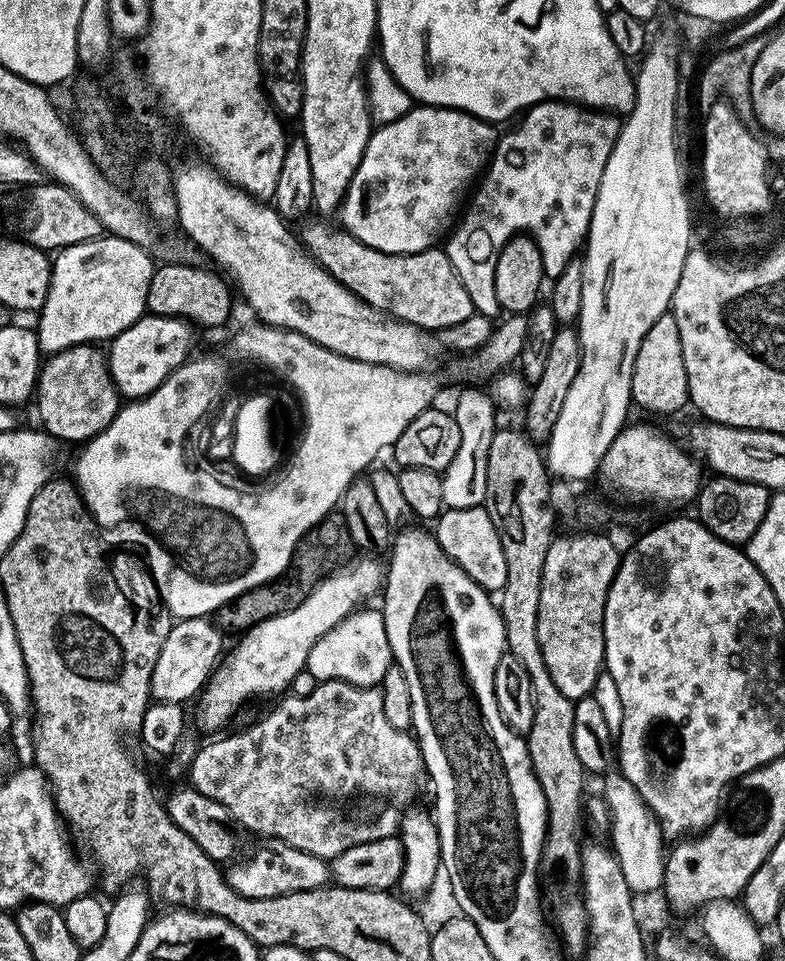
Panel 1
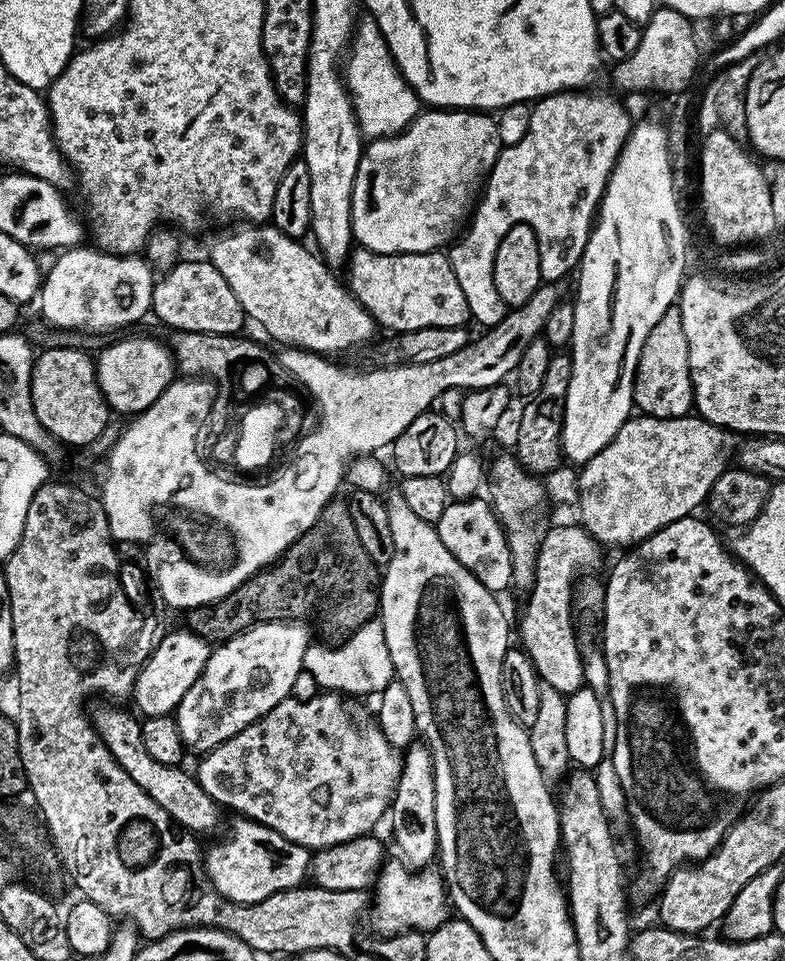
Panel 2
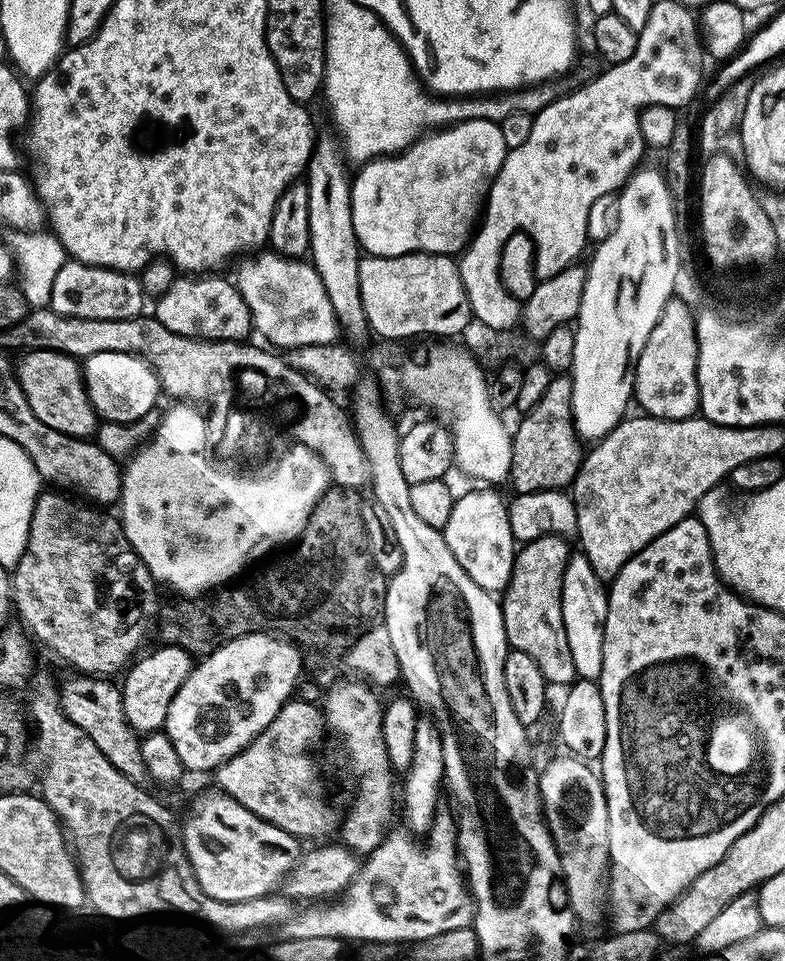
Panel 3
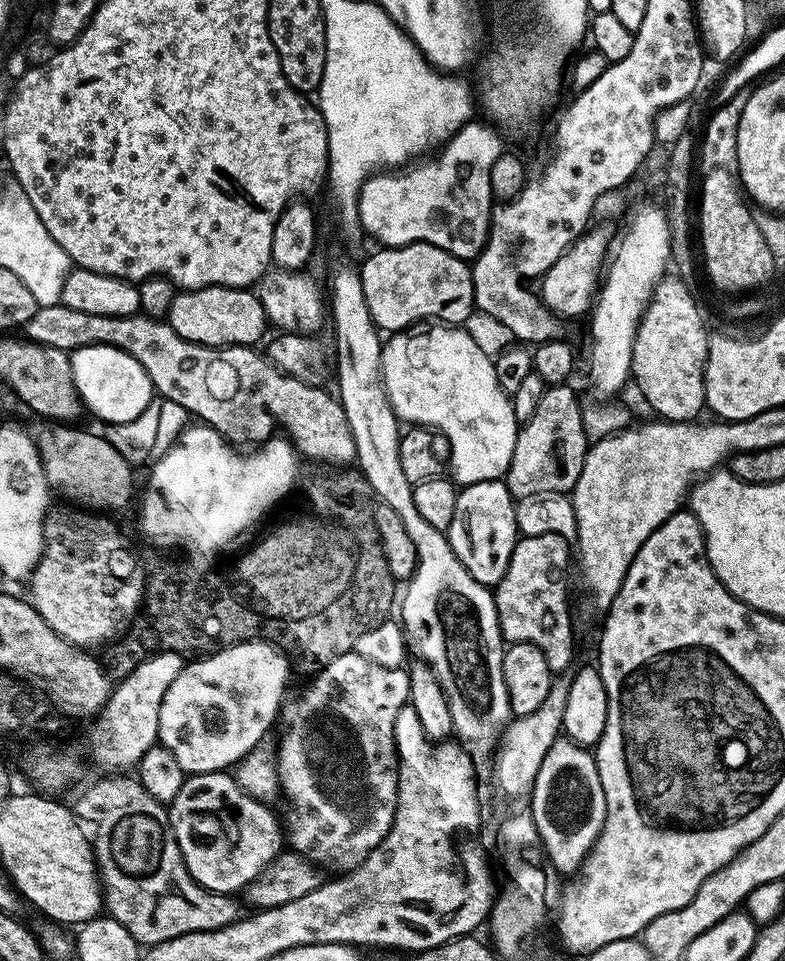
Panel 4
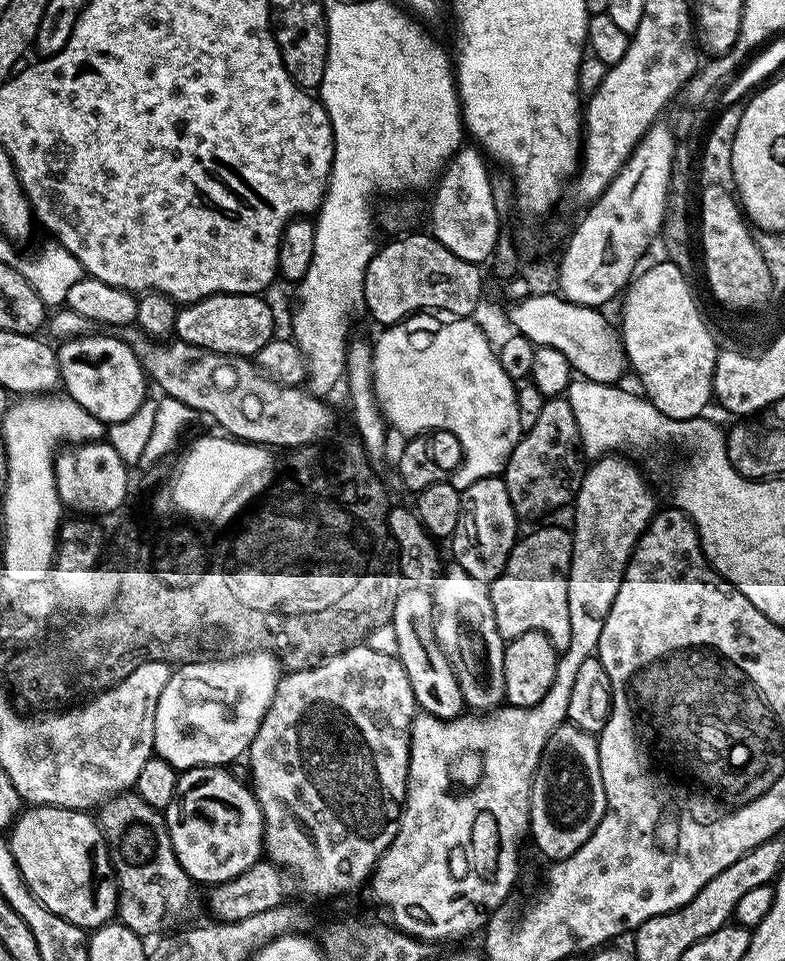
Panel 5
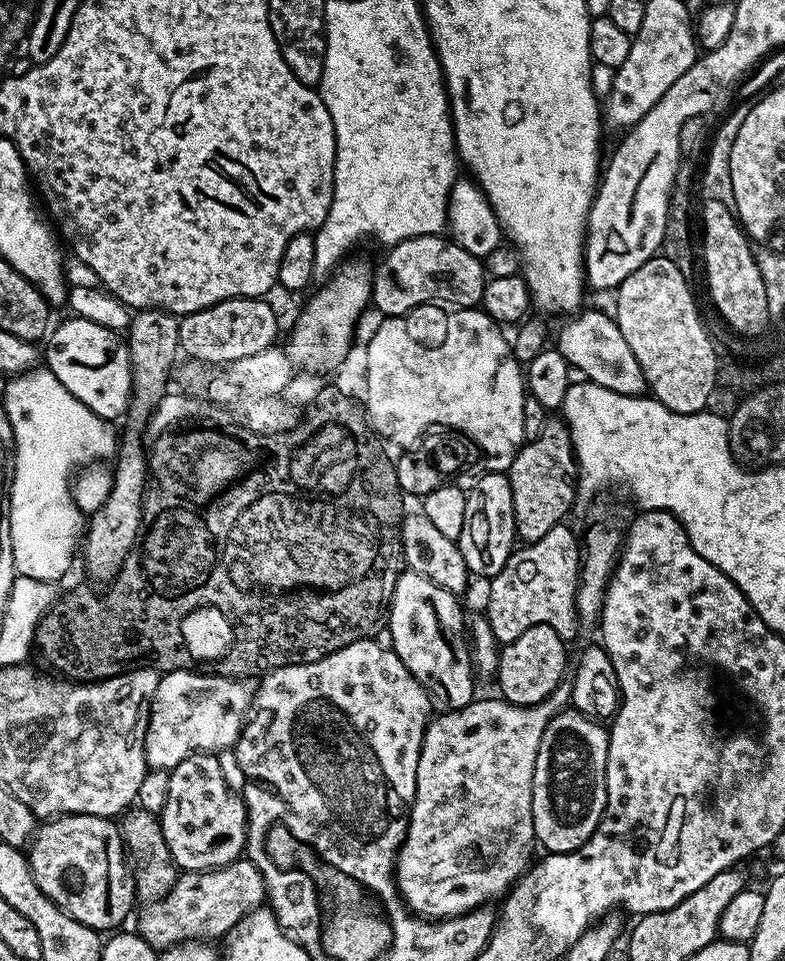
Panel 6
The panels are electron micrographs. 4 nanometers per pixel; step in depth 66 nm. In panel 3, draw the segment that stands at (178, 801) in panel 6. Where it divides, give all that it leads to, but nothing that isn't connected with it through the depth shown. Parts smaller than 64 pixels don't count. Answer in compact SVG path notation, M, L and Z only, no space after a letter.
M211 791L198 793L188 808L188 817L182 820L184 849L198 878L198 886L202 886L202 890L206 890L210 898L222 902L256 900L259 896L267 896L273 890L279 889L286 873L300 859L301 841L286 830L258 818L258 814L246 810L242 802L234 802L234 798L230 798L226 793Z

